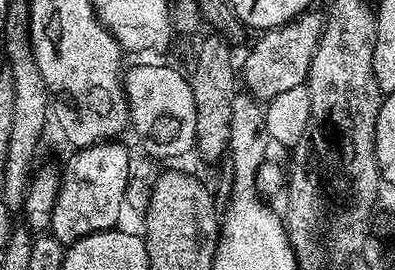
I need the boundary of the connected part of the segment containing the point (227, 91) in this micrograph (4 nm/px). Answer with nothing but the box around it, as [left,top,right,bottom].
[190,32,238,162]

